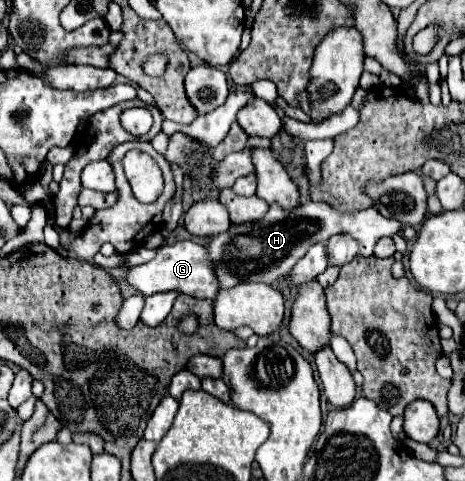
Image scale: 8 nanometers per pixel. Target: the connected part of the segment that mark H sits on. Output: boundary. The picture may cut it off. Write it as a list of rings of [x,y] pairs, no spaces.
[[[308,202],[300,204],[294,214],[284,214],[280,206],[270,206],[268,214],[258,222],[230,226],[228,232],[210,238],[208,250],[216,266],[220,288],[232,288],[240,282],[272,284],[276,278],[288,274],[302,254],[306,254],[306,250],[318,240],[328,240],[330,236],[346,232],[360,246],[356,258],[368,258],[382,236],[394,236],[400,228],[402,224],[398,220],[384,218],[374,206],[360,212],[340,212],[326,202]]]

